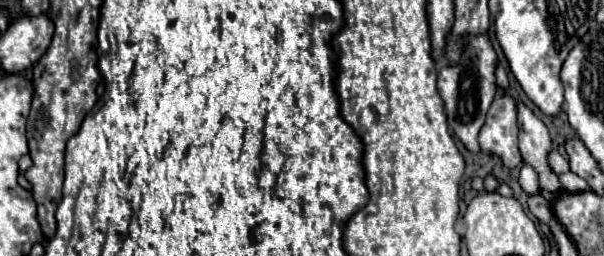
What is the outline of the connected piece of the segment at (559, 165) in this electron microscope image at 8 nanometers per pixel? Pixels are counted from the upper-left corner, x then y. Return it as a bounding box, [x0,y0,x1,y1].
[547,149,569,173]

